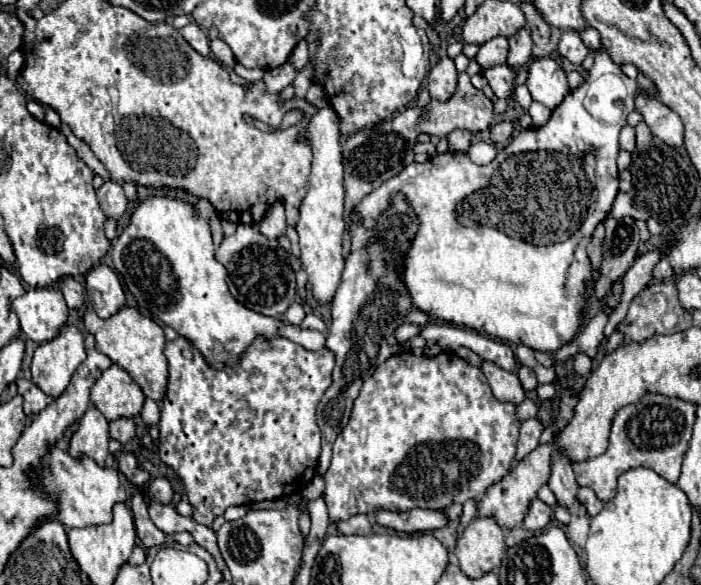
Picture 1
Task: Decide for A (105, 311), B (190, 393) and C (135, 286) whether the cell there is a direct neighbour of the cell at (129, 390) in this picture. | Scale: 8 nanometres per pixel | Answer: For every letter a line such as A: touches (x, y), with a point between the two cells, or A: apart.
A: apart
B: apart
C: apart

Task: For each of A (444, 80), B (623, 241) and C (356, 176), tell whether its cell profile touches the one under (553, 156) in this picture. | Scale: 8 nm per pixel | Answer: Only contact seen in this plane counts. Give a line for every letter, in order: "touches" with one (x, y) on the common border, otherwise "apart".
A: apart
B: touches (592, 283)
C: touches (383, 182)

